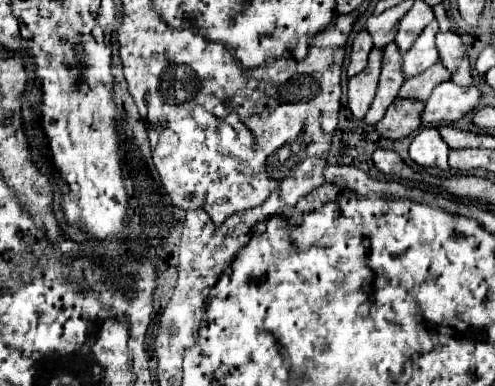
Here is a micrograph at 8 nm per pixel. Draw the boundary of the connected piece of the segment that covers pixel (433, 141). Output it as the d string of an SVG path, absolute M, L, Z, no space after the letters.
M421 128L409 146L411 160L425 168L439 168L449 172L451 168L447 164L447 154L449 148L441 140L437 128Z

